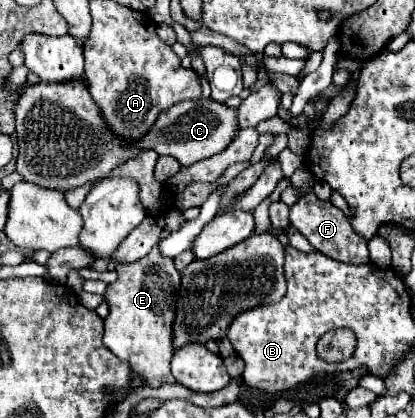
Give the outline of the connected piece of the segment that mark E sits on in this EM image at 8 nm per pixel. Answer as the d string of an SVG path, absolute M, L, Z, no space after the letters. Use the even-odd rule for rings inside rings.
M158 248L138 262L116 266L118 280L108 286L110 314L104 320L104 346L120 360L128 362L134 376L142 378L144 386L160 388L174 384L170 360L174 354L174 318L180 290L180 274L172 258L162 258Z

